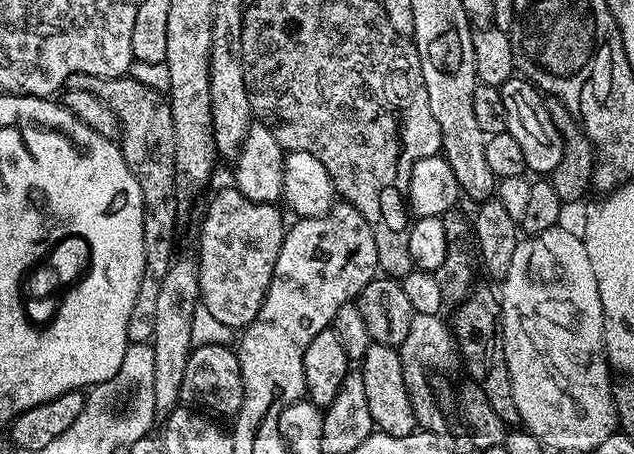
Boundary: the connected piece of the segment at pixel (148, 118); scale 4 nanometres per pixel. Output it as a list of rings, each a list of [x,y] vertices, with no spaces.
[[[72,74],[68,81],[69,87],[79,88],[80,90],[88,90],[92,94],[96,94],[96,98],[100,98],[110,109],[116,114],[118,124],[122,128],[122,135],[120,137],[120,147],[122,150],[122,157],[124,162],[128,162],[128,170],[136,178],[136,182],[140,182],[140,194],[142,195],[142,208],[146,212],[144,214],[144,254],[146,255],[146,270],[144,278],[140,282],[140,294],[136,294],[136,306],[132,306],[132,314],[128,314],[128,341],[130,344],[144,344],[151,339],[153,334],[154,315],[156,314],[156,298],[157,292],[161,288],[161,282],[166,271],[170,268],[170,263],[175,257],[174,252],[174,222],[178,218],[178,200],[174,197],[176,193],[176,181],[174,179],[174,127],[172,126],[172,110],[170,109],[169,99],[163,93],[152,90],[148,86],[144,86],[144,82],[136,82],[129,74],[125,76],[110,76],[106,80],[99,76],[92,74]]]

